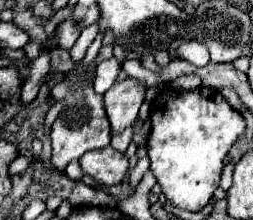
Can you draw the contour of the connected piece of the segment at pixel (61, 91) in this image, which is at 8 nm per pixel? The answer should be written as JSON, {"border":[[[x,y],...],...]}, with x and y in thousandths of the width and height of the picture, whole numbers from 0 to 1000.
{"border":[[[241,368],[202,405],[202,432],[209,450],[257,450],[257,486],[217,541],[209,595],[202,595],[202,641],[209,641],[202,741],[217,768],[257,777],[265,741],[289,723],[312,723],[328,695],[423,668],[439,641],[439,568],[415,514],[407,432],[375,423],[368,377],[304,377],[296,405],[281,405],[273,368]]]}

